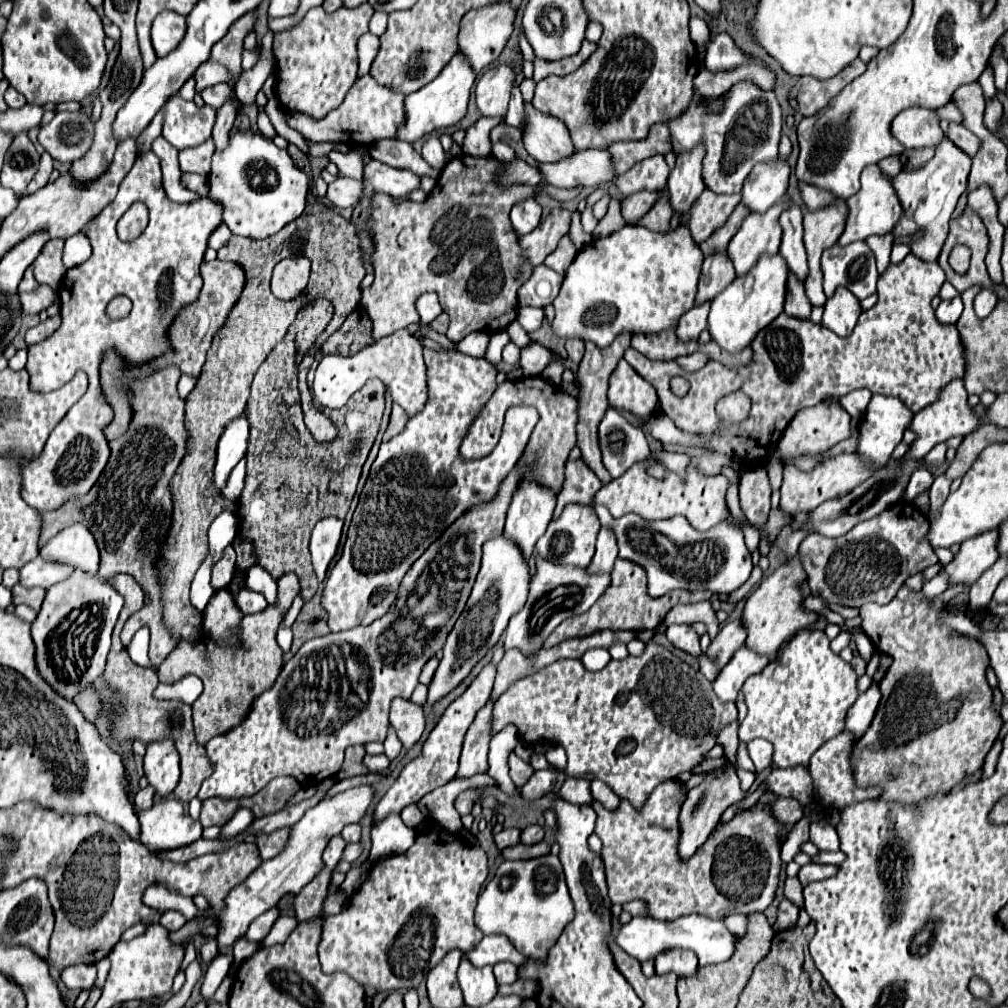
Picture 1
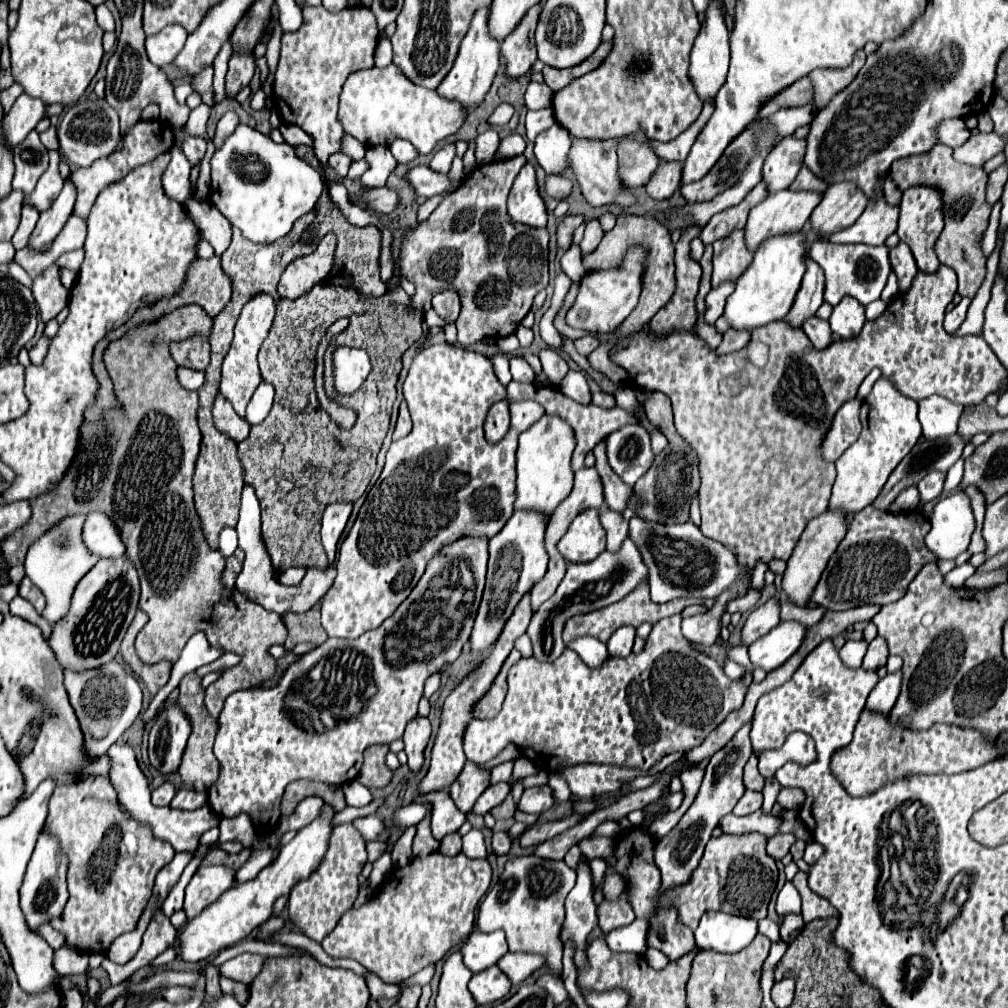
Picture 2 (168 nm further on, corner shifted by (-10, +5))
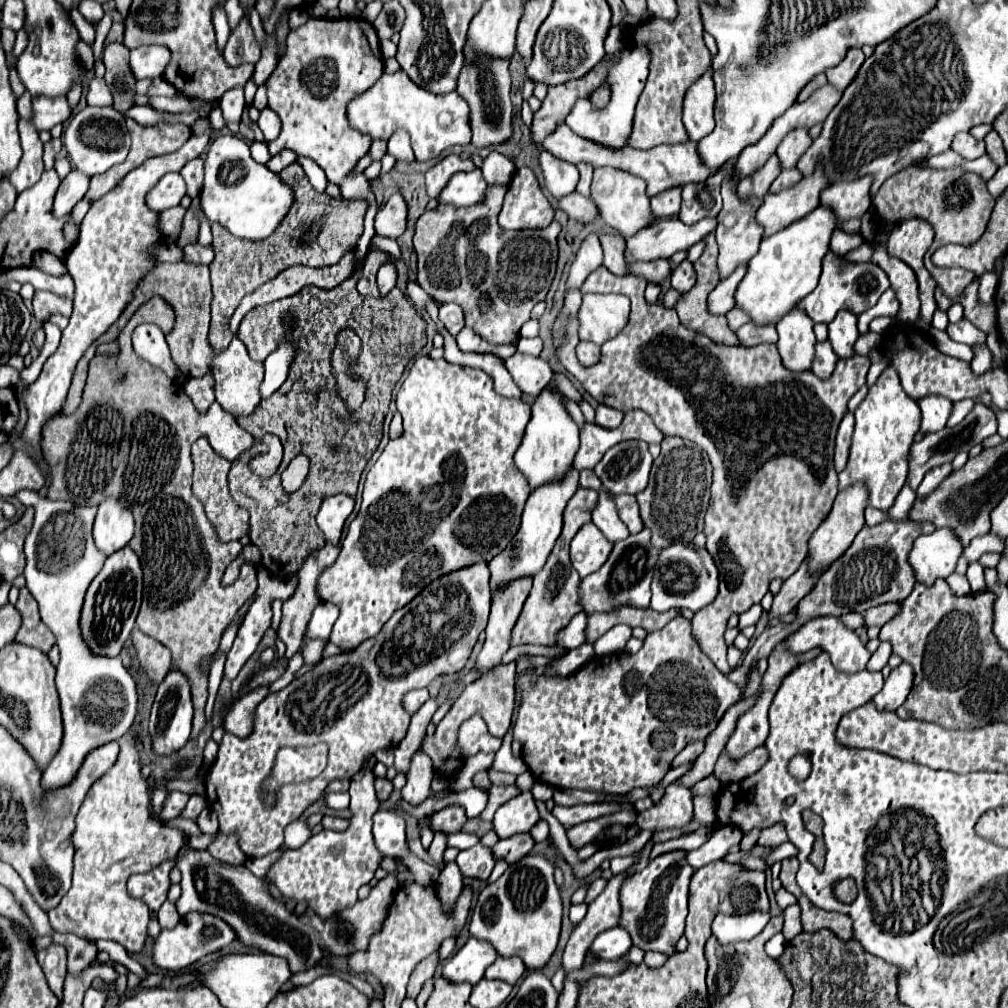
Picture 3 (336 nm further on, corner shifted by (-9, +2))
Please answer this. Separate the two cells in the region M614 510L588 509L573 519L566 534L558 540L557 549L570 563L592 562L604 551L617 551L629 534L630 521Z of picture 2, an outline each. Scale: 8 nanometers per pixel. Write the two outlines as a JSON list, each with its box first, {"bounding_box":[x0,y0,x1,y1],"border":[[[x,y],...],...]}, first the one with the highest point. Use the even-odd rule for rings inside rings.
[{"bounding_box":[557,509,606,563],"border":[[[588,509],[573,519],[557,549],[570,563],[592,562],[606,551],[606,532],[600,524],[600,510]]]},{"bounding_box":[600,509,630,552],"border":[[[611,509],[600,511],[600,524],[606,532],[606,551],[608,552],[617,551],[625,537],[628,537],[630,521],[625,520],[621,515]]]}]

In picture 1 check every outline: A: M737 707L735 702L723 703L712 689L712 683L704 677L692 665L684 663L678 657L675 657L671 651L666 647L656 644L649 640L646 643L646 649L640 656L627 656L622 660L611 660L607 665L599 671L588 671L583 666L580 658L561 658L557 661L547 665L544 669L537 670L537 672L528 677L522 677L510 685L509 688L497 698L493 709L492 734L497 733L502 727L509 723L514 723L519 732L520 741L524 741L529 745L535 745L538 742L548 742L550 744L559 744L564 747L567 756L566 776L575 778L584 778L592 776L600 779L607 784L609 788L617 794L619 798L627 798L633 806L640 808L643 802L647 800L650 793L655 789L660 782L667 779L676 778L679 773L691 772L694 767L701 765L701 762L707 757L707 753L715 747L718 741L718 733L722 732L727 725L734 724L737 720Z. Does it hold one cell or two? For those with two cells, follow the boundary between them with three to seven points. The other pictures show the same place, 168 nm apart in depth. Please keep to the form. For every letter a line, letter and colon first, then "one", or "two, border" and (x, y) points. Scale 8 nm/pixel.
A: one

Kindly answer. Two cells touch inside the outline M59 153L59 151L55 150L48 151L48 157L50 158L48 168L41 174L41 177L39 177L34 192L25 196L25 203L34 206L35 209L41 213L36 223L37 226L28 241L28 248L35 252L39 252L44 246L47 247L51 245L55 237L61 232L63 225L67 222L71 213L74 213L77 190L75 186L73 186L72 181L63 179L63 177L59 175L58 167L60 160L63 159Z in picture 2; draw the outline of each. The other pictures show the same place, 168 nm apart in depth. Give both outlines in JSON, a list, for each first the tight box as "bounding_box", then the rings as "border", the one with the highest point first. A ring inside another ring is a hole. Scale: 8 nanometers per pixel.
[{"bounding_box":[25,151,64,213],"border":[[[48,151],[48,168],[41,174],[33,193],[25,196],[25,203],[34,206],[41,213],[50,208],[64,186],[64,179],[59,175],[59,163],[63,158],[60,152]]]},{"bounding_box":[28,179,77,252],"border":[[[64,179],[64,186],[50,208],[41,212],[37,226],[28,241],[28,248],[39,252],[51,245],[63,228],[71,213],[74,213],[77,190],[72,181]]]}]

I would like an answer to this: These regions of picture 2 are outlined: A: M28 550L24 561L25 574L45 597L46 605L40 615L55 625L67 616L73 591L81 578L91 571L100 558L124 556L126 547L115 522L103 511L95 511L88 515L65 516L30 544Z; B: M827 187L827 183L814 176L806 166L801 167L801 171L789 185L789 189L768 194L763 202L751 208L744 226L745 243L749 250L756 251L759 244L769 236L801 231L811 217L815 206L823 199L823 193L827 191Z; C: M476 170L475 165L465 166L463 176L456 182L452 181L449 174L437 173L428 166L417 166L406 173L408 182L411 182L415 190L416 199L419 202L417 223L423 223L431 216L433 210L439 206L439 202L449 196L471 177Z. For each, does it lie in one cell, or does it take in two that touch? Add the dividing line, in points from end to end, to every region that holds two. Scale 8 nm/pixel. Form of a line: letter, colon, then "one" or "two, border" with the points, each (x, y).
A: two, border (86, 515), (81, 537), (84, 545), (99, 558)
B: two, border (789, 189), (812, 190), (822, 193)
C: two, border (449, 193), (442, 191), (419, 203)

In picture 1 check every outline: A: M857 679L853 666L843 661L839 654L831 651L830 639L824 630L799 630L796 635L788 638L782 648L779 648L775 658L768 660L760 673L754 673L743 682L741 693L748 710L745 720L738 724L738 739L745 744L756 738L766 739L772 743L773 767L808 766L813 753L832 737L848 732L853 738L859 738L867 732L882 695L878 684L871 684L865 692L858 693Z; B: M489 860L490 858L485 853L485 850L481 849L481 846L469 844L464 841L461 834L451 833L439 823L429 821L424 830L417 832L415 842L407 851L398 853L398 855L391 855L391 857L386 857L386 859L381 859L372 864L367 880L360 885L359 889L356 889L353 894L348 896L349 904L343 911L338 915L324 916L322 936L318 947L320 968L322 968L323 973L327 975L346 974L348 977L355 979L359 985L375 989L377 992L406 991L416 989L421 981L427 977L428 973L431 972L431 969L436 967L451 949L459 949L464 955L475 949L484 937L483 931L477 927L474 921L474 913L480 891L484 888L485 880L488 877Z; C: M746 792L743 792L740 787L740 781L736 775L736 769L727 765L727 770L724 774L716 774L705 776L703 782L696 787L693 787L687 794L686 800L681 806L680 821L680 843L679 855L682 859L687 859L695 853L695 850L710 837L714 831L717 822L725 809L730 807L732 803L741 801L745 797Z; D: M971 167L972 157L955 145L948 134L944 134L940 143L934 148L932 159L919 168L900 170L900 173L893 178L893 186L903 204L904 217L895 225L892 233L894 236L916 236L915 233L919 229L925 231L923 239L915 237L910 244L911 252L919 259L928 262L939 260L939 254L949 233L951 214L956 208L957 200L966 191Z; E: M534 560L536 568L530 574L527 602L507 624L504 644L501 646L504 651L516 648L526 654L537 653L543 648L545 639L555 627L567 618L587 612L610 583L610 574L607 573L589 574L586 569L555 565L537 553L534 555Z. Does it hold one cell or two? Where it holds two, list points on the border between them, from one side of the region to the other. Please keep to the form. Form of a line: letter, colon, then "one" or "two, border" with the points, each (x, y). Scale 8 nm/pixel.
A: two, border (860, 694), (848, 706), (845, 713), (844, 731)
B: one
C: one
D: one
E: one

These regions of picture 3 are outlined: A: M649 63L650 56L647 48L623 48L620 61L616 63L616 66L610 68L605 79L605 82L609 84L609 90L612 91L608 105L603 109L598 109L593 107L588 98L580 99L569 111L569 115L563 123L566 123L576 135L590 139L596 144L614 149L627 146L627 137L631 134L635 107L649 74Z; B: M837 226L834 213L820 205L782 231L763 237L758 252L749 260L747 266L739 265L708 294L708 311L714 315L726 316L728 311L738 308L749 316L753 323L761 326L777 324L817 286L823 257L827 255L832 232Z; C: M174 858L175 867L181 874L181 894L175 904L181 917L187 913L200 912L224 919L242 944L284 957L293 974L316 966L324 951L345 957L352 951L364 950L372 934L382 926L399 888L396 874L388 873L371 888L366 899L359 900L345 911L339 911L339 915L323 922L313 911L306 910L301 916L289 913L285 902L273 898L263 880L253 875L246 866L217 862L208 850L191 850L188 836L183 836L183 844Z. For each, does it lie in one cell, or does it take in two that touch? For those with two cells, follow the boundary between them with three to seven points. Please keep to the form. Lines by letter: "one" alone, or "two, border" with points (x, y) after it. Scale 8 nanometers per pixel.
A: one
B: two, border (747, 266), (734, 291), (735, 307)
C: one

